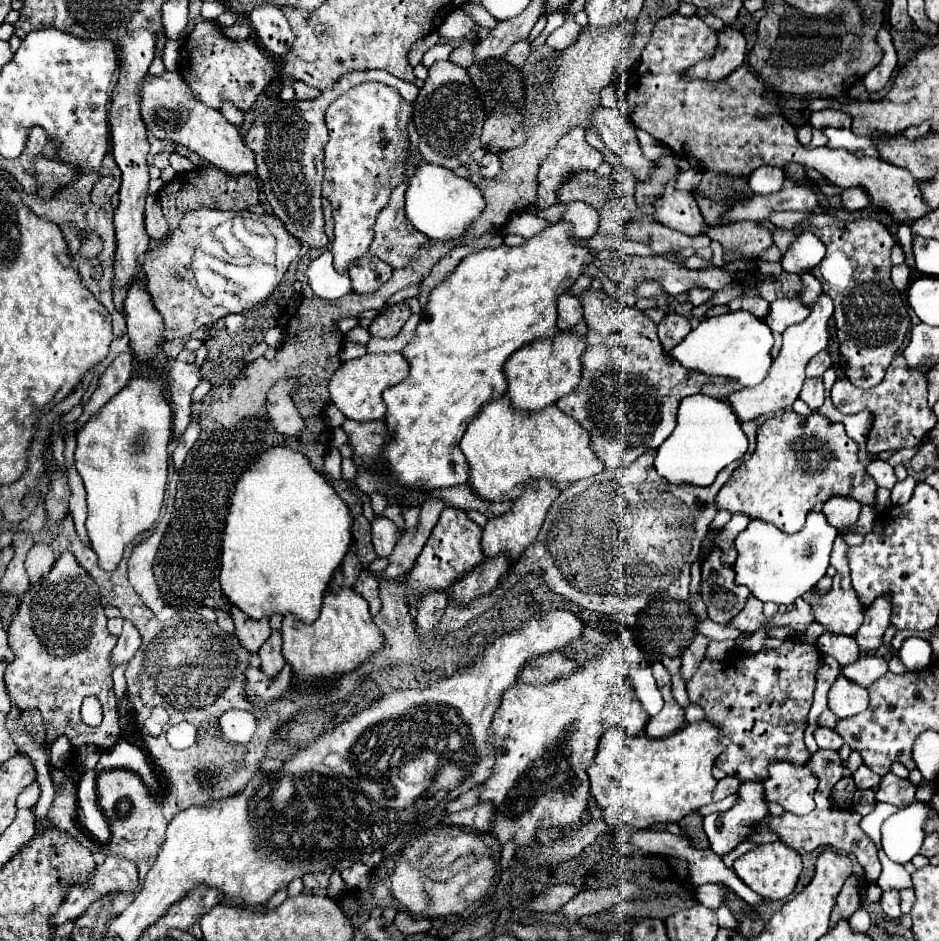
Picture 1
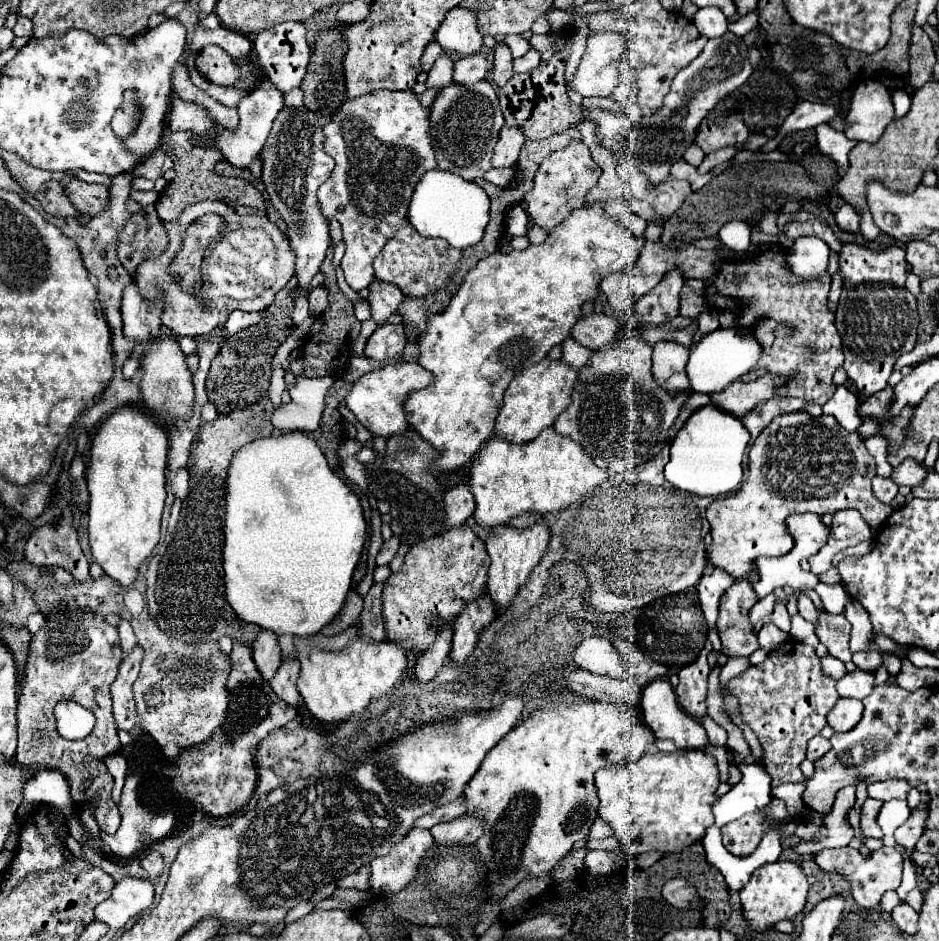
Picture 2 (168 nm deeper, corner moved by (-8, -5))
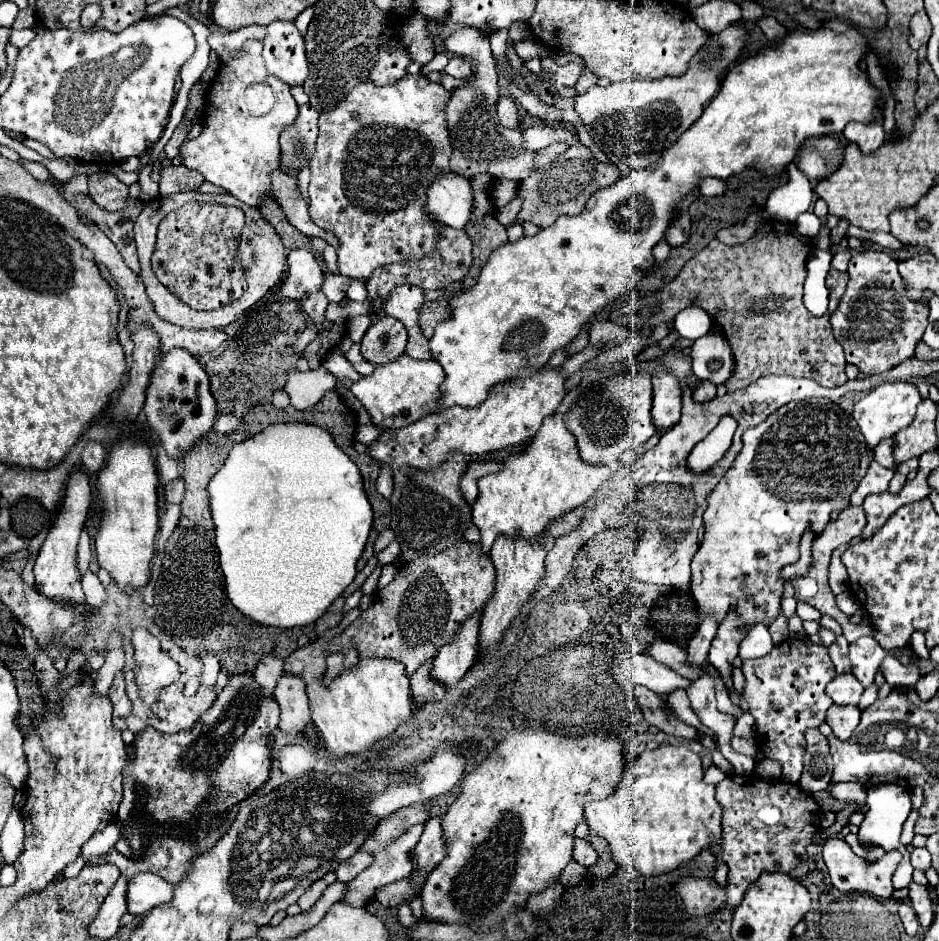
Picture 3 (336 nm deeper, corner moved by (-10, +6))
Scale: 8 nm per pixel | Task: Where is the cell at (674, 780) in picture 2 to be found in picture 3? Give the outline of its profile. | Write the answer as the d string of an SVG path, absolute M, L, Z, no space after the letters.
M659 746L643 752L625 768L617 790L601 800L585 806L585 822L595 836L607 840L611 860L623 868L635 868L641 876L659 876L673 872L707 850L721 836L721 806L715 800L715 786L703 782L701 758L683 746Z

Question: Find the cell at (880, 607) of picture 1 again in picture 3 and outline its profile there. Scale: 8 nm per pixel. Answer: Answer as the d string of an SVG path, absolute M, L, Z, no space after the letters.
M865 636L849 644L849 656L855 668L855 678L861 680L863 688L869 688L873 684L875 670L881 664L881 660L887 656L887 652L879 646L877 640Z

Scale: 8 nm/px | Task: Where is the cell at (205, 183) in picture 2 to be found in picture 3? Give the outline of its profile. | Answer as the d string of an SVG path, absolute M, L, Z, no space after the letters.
M165 166L159 178L159 192L163 196L175 192L187 192L201 186L203 178L197 172L189 172L185 166Z

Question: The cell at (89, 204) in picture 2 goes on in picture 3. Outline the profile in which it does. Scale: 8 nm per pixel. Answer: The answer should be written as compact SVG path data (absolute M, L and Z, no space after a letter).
M95 172L89 176L89 196L109 212L123 210L129 202L127 186L109 172Z

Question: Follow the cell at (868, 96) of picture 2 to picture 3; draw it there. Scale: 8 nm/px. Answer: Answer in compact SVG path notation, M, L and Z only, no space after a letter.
M883 120L867 124L867 126L865 124L847 124L847 128L843 130L843 136L847 142L861 146L861 152L865 152L865 154L875 152L885 142Z

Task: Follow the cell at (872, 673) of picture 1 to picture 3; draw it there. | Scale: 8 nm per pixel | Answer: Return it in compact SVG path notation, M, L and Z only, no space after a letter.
M843 674L833 678L827 684L827 696L833 700L837 706L847 706L847 704L859 704L859 698L863 694L863 686L857 682L855 676Z

